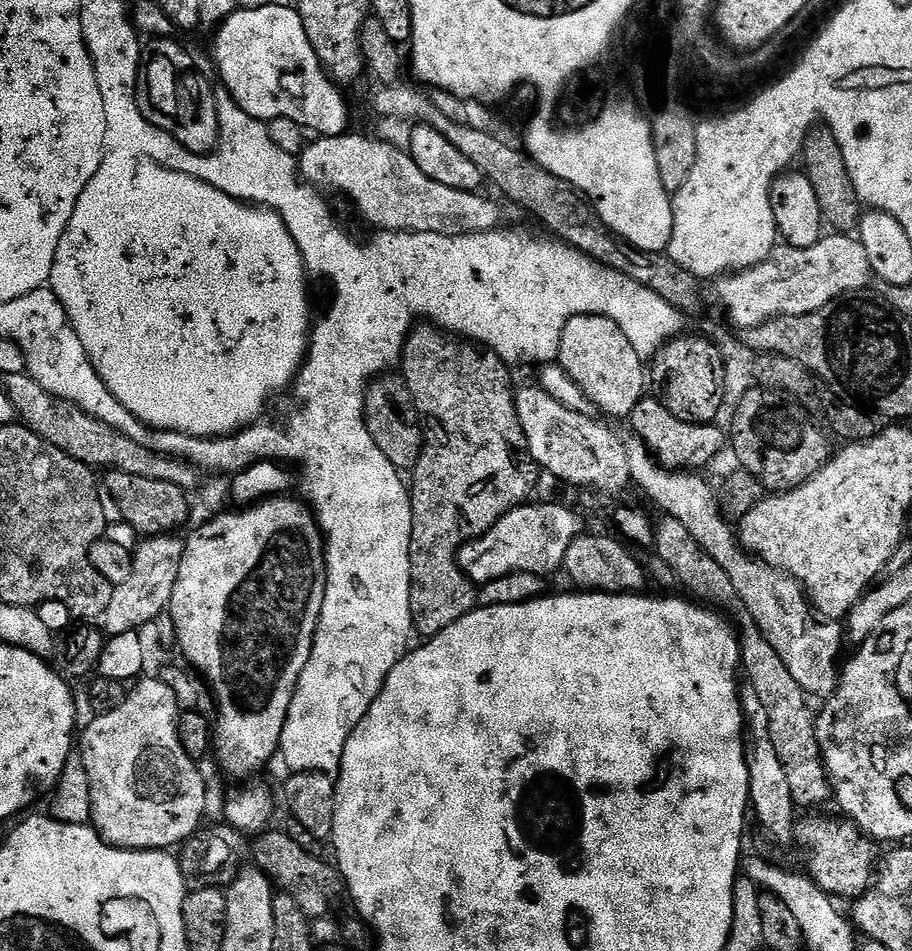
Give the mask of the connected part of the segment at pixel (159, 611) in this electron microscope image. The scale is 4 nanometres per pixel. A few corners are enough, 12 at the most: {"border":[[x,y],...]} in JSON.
{"border":[[185,541],[137,543],[130,578],[113,587],[108,636],[165,615]]}

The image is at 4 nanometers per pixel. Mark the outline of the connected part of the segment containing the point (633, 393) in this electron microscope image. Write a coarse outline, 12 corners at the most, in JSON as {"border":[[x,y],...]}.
{"border":[[605,316],[566,322],[558,361],[593,409],[631,417],[646,364]]}

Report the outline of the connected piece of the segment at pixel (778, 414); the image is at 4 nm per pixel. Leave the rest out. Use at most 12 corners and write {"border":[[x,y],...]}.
{"border":[[752,386],[730,448],[769,493],[830,459],[829,437],[795,399]]}

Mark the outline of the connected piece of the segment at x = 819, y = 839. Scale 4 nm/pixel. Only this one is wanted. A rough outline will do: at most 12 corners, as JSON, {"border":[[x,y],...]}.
{"border":[[820,814],[794,828],[807,875],[833,898],[868,891],[877,845]]}

